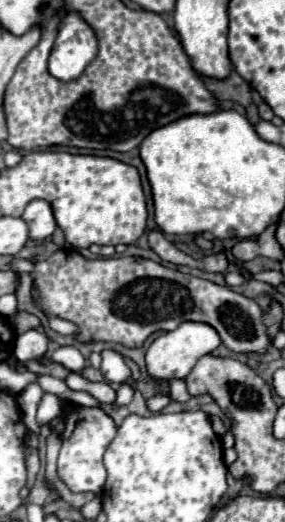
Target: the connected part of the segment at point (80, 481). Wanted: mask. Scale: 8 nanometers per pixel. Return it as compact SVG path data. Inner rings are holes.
M45 392L39 402L39 408L37 408L37 424L47 426L49 422L53 422L53 418L61 418L65 422L65 428L59 434L61 450L59 450L59 458L57 458L57 470L59 470L61 480L69 486L71 492L101 494L105 478L107 478L107 472L103 466L103 454L117 434L117 426L115 426L113 418L103 408L79 406L79 404L63 400L57 394Z

